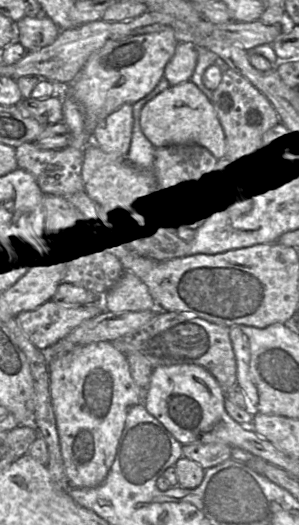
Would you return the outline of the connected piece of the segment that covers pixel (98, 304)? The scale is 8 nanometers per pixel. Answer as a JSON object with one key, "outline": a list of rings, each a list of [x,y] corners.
{"outline":[[[100,295],[95,303],[82,306],[70,306],[51,299],[34,310],[20,312],[16,316],[16,321],[31,343],[40,350],[45,350],[68,335],[82,322],[94,318],[103,311],[103,295]]]}

